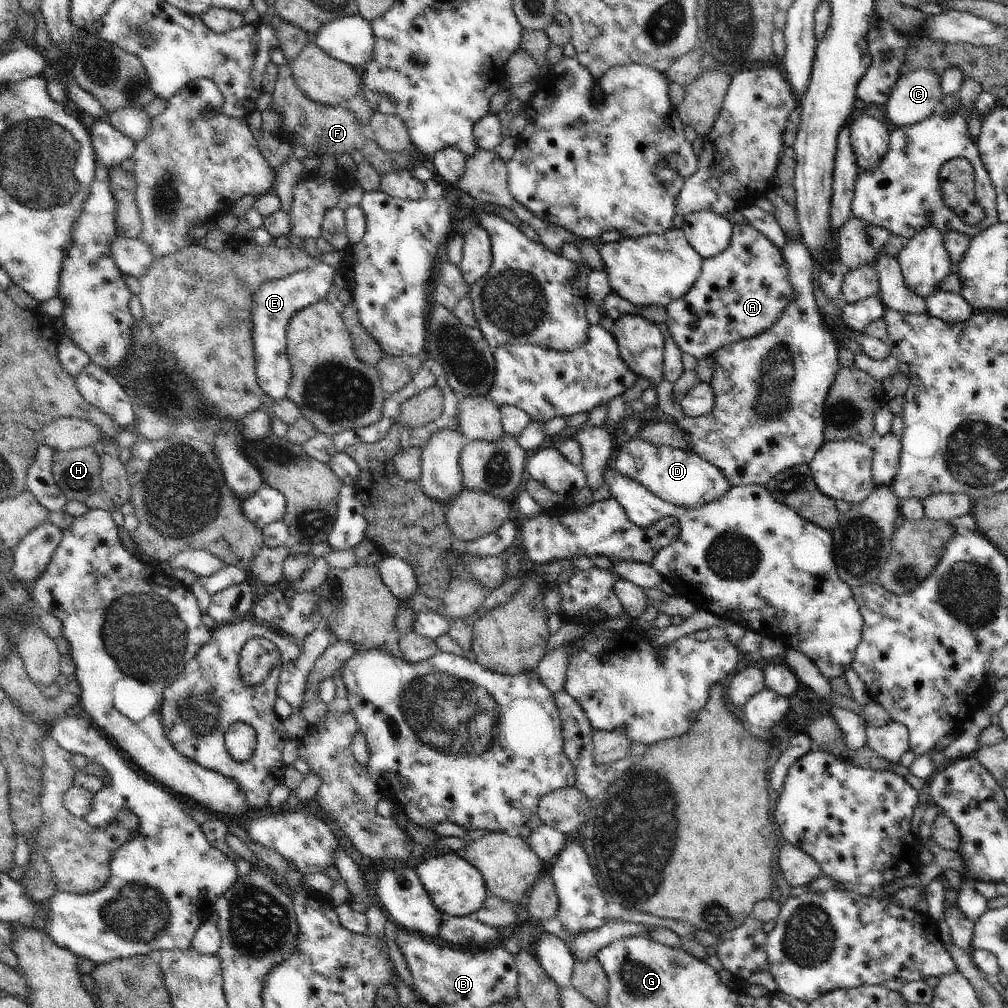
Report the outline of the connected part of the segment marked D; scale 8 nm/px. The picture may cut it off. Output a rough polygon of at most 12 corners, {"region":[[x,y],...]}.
{"region":[[639,436],[614,468],[654,496],[702,508],[731,488],[698,454]]}

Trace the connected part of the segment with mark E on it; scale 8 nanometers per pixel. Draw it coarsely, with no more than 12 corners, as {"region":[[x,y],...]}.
{"region":[[320,263],[252,293],[256,380],[287,398],[292,316],[324,301],[336,268]]}

